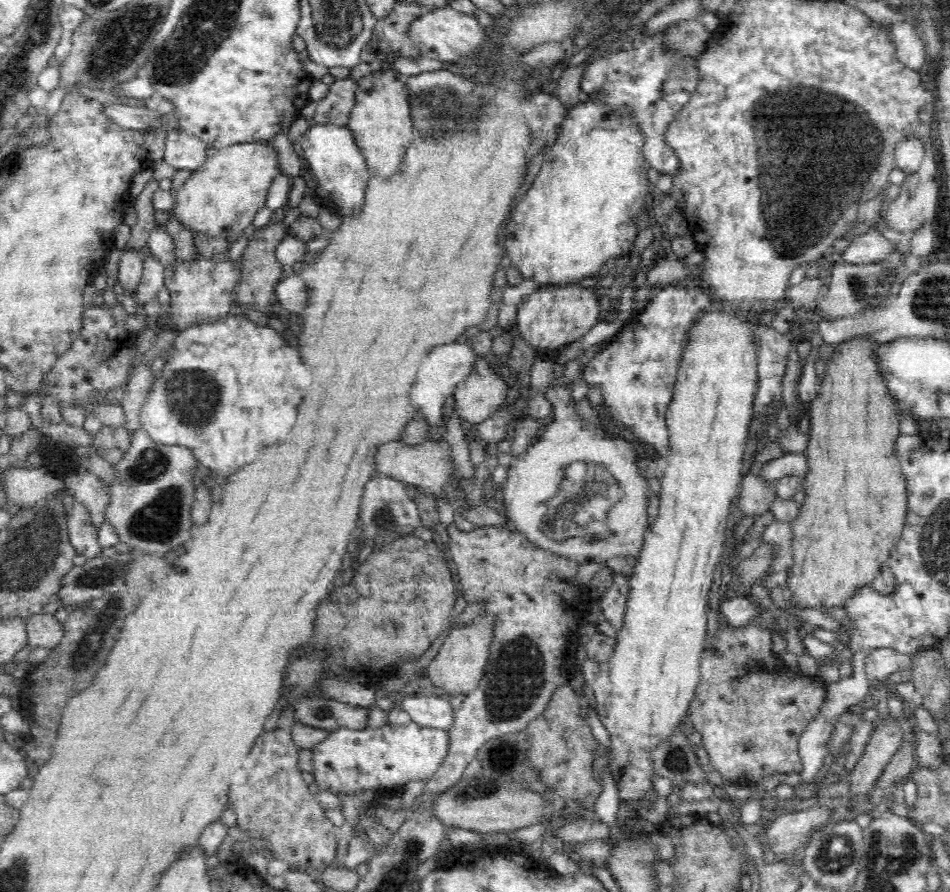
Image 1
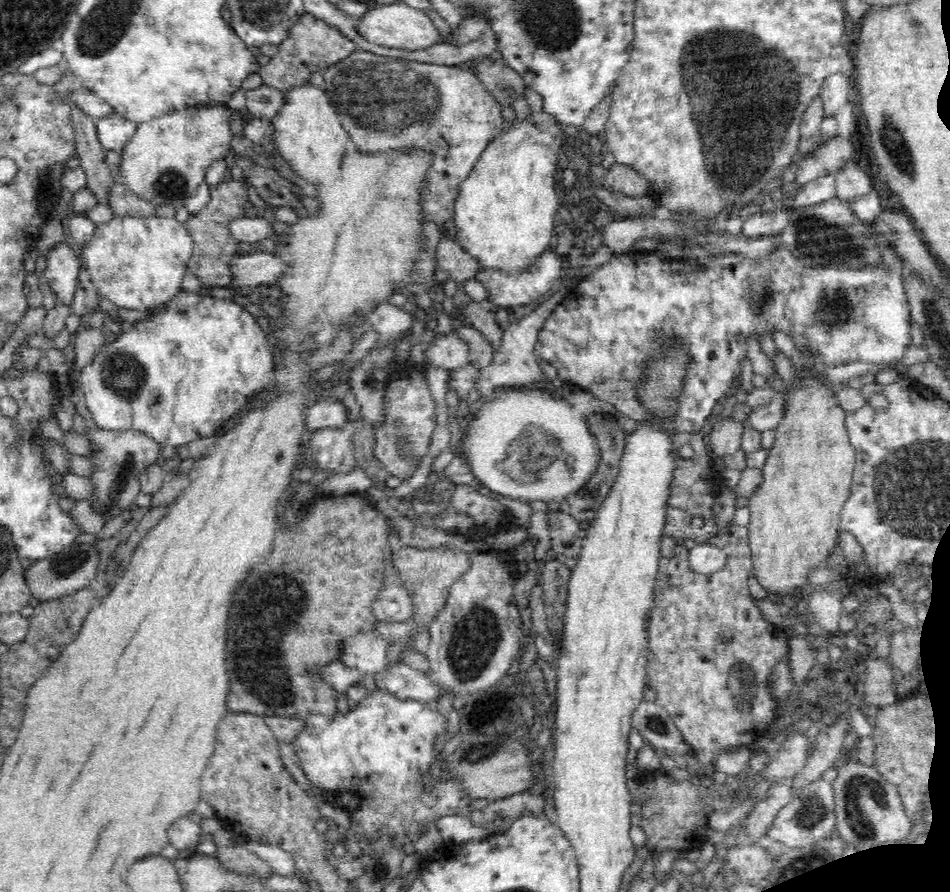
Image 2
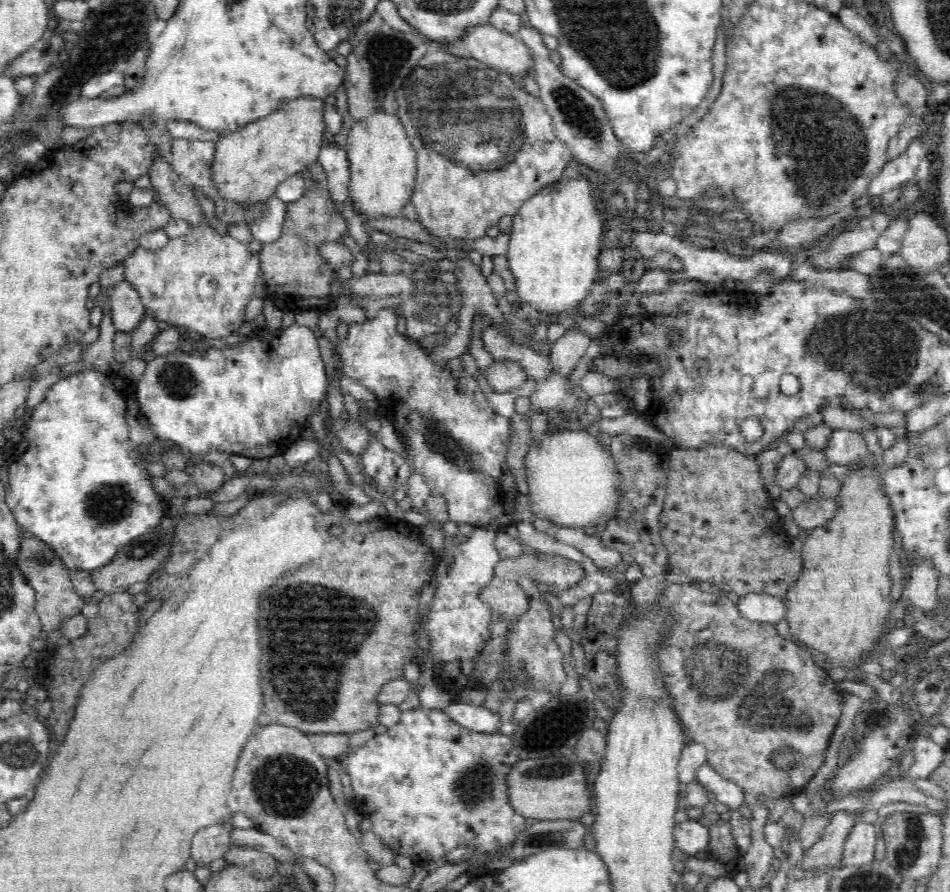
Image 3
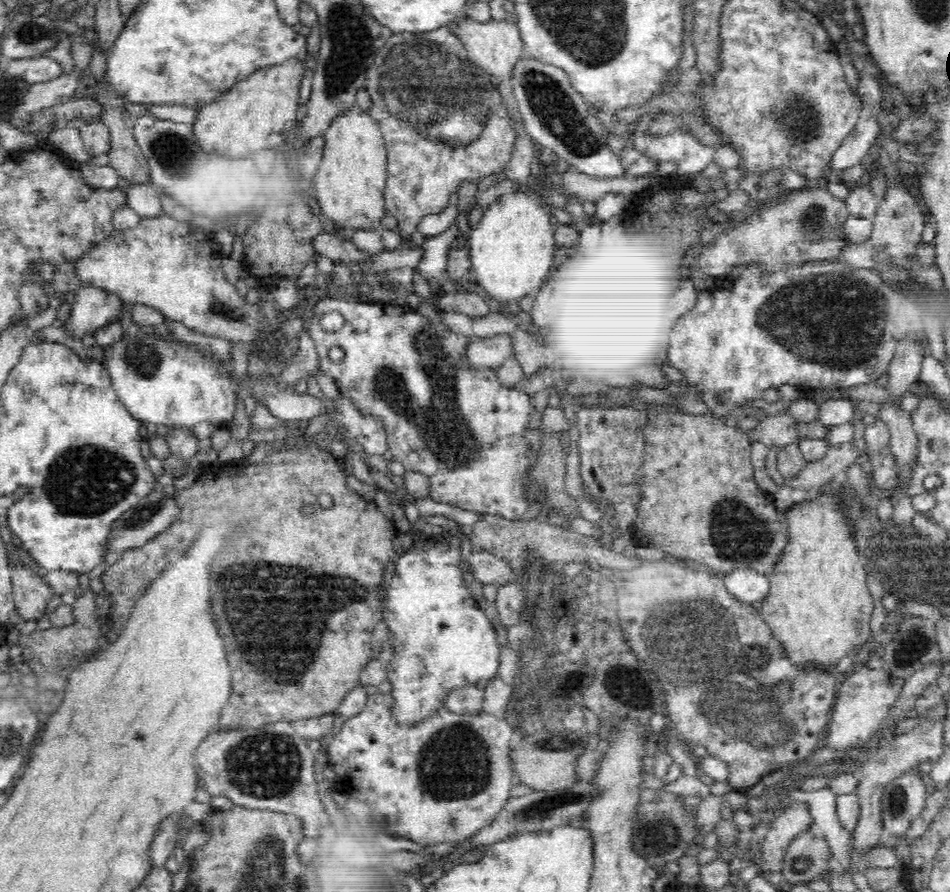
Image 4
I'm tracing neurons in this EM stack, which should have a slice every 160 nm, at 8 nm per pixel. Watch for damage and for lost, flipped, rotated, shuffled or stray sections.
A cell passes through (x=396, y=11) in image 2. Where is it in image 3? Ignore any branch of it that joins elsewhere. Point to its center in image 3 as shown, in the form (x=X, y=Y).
(x=502, y=51)

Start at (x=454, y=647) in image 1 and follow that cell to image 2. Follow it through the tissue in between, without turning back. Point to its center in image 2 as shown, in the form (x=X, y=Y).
(x=427, y=575)

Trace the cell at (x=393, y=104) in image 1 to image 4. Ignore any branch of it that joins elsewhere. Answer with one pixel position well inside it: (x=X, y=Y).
(x=351, y=181)

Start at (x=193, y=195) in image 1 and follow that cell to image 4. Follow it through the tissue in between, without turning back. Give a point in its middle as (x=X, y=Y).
(x=255, y=117)

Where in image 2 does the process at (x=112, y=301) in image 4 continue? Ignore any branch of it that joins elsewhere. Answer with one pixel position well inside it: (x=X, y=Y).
(x=62, y=264)

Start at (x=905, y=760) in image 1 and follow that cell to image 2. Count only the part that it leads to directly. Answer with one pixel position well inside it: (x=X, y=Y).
(x=878, y=686)

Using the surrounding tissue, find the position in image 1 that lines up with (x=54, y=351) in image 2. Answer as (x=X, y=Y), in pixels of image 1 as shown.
(x=117, y=367)

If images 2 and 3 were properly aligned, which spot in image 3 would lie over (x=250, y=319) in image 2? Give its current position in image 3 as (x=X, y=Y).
(x=306, y=345)

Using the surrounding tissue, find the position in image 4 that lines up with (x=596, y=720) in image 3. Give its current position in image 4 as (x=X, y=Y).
(x=570, y=699)

